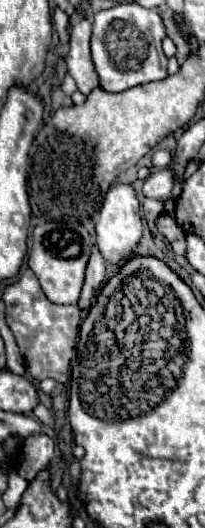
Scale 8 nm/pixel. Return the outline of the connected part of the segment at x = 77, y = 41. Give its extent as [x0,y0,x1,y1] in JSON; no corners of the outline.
[67,20,99,96]

